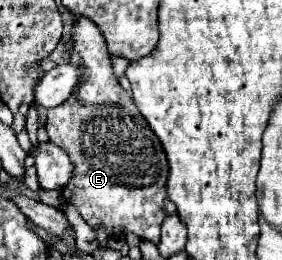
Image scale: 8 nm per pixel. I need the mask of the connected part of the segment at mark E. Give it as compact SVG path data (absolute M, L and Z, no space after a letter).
M78 17L74 23L74 55L84 71L78 95L48 109L44 123L50 141L60 145L74 163L68 201L92 227L102 223L108 235L136 233L140 239L158 243L164 217L176 211L166 195L168 159L164 147L148 125L144 129L146 119L114 77L104 35L90 19Z

